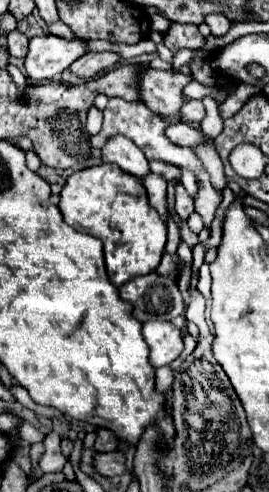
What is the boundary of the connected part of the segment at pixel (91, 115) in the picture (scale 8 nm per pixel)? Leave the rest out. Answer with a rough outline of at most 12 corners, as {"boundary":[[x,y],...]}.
{"boundary":[[96,106],[88,112],[86,130],[98,134],[102,112]]}

